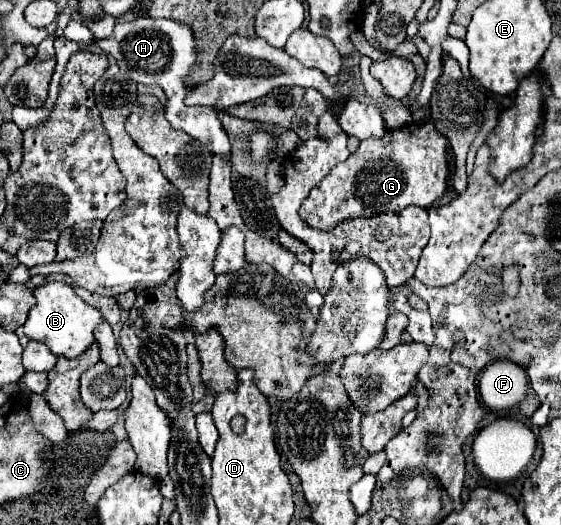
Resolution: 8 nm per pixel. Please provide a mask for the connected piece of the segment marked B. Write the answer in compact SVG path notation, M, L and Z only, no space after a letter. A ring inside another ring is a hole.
M47 282L47 284L35 288L33 296L37 300L37 304L29 310L27 322L23 324L25 334L29 336L29 340L45 342L47 348L55 356L67 356L67 358L81 356L95 342L93 330L103 320L103 316L99 314L99 310L85 304L73 292L73 288L69 284L65 284L65 282Z

